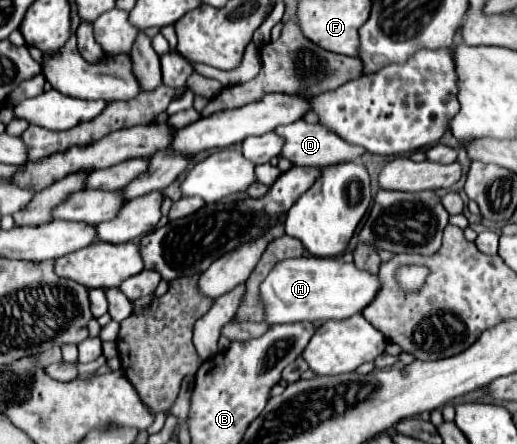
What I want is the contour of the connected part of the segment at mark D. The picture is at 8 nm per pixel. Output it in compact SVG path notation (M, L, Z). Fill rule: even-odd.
M296 120L292 124L286 126L278 126L276 132L286 138L286 146L282 148L282 156L292 160L294 166L334 166L340 162L354 162L360 160L362 154L366 150L358 148L358 146L350 146L348 142L344 142L338 134L334 134L332 130L328 130L324 124L308 124L304 120Z

